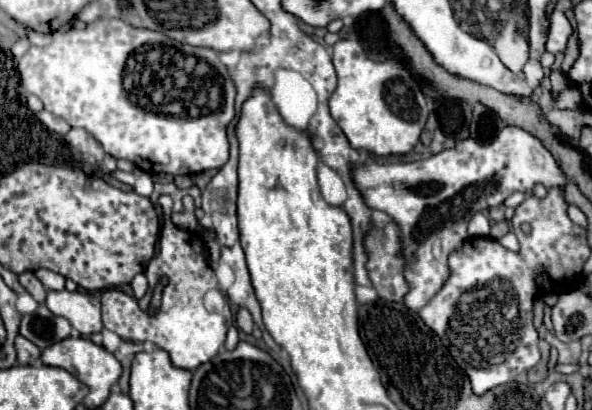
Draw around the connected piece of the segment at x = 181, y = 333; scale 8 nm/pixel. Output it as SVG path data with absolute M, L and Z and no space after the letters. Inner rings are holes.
M163 195L159 199L159 205L163 207L165 223L159 239L159 255L155 255L155 259L149 263L147 277L155 277L155 283L161 275L169 277L169 285L163 291L161 309L157 311L157 315L149 315L141 311L137 301L129 295L101 295L103 325L105 329L115 331L121 339L135 343L155 343L159 349L169 353L175 367L193 371L201 363L207 363L213 355L217 355L219 347L225 343L225 319L219 313L209 313L203 307L203 295L209 289L219 289L219 283L203 255L201 237L191 231L181 231L171 223L171 197Z

